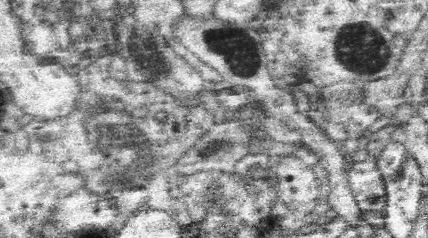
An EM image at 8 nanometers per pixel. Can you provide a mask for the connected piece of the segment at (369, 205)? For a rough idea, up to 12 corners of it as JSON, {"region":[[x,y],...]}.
{"region":[[356,153],[347,177],[360,211],[379,219],[387,198],[374,158]]}

